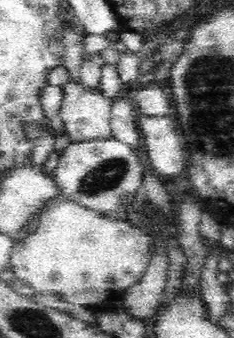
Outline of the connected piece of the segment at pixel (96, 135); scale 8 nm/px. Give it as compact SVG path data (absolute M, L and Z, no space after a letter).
M71 81L64 84L64 100L60 110L60 118L65 131L73 142L87 140L106 140L112 136L111 109L113 98L106 98L102 93L92 93L90 89Z

